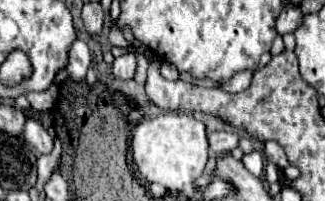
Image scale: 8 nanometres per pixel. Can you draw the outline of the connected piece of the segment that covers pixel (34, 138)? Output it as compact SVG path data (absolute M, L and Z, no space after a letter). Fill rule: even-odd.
M28 119L26 121L24 137L40 155L48 155L52 151L52 137L36 119Z

